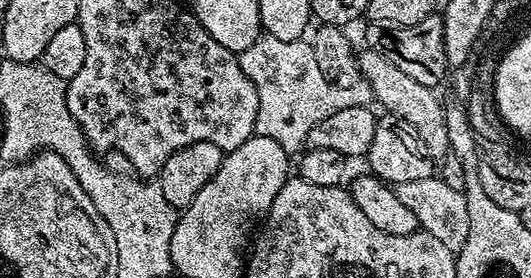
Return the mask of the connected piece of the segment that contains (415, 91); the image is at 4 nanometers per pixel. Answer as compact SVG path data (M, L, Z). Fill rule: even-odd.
M364 49L359 52L358 58L363 82L368 84L373 100L377 104L380 102L387 114L397 115L410 121L410 125L414 125L414 129L418 129L418 137L426 145L427 152L434 161L446 159L450 149L446 130L445 104L440 103L439 97L436 96L437 92L431 87L414 81L414 77L402 73L402 69L398 69L398 65L392 64L380 51Z

